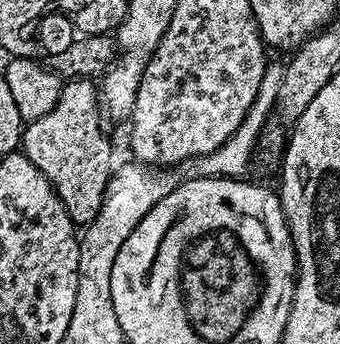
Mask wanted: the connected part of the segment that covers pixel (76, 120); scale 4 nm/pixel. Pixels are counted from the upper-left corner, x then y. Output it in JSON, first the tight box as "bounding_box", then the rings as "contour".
{"bounding_box":[22,78,114,197],"contour":[[[78,78],[63,83],[57,104],[46,116],[23,127],[22,153],[50,180],[58,197],[78,194],[78,186],[108,186],[114,161],[103,121],[97,87],[89,79]]]}

